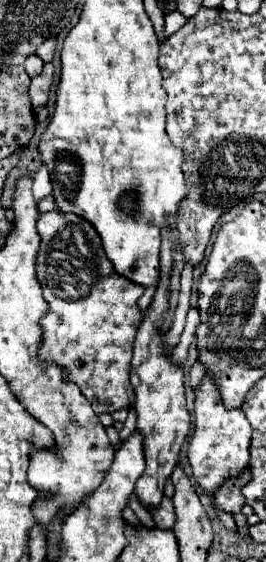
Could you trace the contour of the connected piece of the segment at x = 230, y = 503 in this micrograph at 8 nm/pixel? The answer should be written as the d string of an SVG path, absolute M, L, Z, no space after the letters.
M244 470L238 478L230 478L224 482L224 486L214 494L214 502L220 510L236 514L244 506L244 496L242 496L242 486L244 482L250 480L250 470Z

